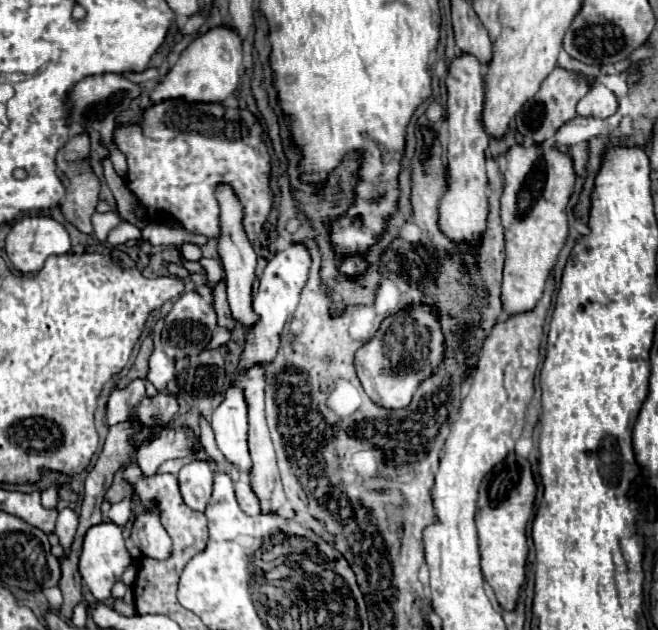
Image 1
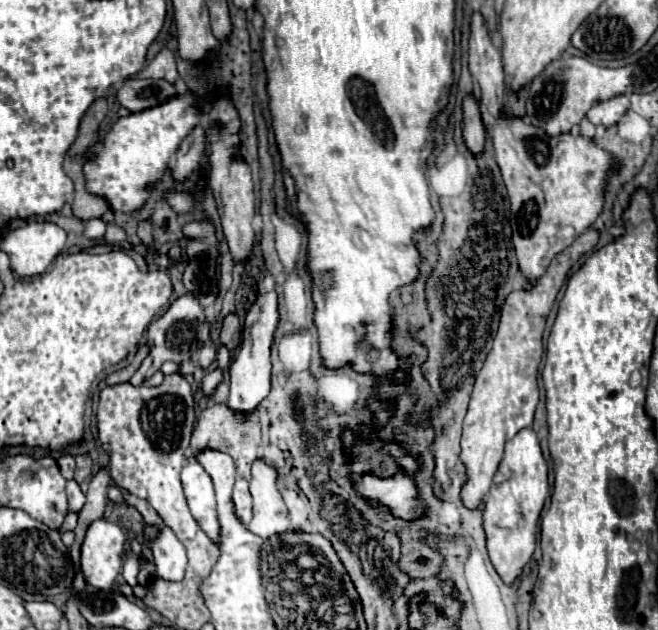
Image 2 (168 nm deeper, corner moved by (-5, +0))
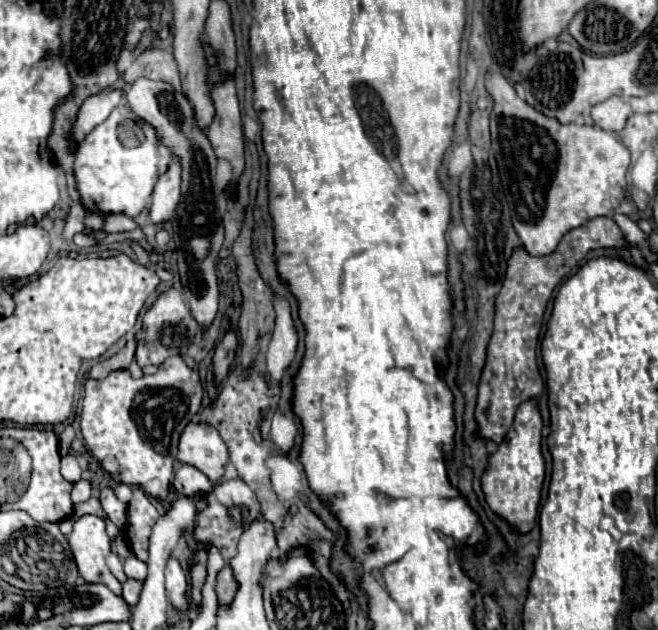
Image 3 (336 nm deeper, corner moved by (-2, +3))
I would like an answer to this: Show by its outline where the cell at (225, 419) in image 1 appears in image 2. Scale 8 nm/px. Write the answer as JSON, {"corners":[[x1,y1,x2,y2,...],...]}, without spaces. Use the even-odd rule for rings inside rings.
{"corners":[[275,291,259,295,245,317,243,341,239,345,239,353,235,355,235,359,229,367,231,393,229,393,227,407,235,413,243,413,249,417,271,391,271,345,275,339,279,319,281,317,279,317,279,305,277,305]]}

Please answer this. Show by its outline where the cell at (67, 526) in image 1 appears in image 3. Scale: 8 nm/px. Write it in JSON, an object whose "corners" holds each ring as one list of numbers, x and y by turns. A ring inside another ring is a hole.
{"corners":[[70,452,62,456,62,476,70,482,82,478,82,468,80,468,78,460,74,458,74,454,70,454]]}

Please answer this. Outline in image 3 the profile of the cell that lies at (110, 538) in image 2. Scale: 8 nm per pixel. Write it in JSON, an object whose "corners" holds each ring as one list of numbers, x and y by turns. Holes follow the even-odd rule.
{"corners":[[82,516,74,522,68,536,76,566,86,583,106,584,112,592,120,594,122,584,106,566,106,556,110,554,110,540,106,534,106,524,98,516]]}

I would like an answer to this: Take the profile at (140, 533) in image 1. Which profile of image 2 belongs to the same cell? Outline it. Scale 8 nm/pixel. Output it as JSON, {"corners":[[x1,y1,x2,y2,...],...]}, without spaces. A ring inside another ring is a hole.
{"corners":[[169,527,157,531,157,535,151,539,151,551,157,577,167,581,183,579,187,567,187,553,185,547,179,543,177,535]]}

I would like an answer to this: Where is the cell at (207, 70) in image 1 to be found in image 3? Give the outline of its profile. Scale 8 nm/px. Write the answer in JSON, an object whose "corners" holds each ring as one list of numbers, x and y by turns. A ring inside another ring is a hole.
{"corners":[[128,105,117,107,100,126,96,126,86,136,82,148,78,148,74,160,74,176,76,176,76,186,80,192,82,206,88,212,126,214,130,218,138,216,146,208,158,176,168,170,168,164,172,160,170,150,164,144,160,144,156,130,144,124,143,120,135,114,130,116,138,118,138,126,144,130,146,140,138,148,122,146,122,142,118,140,118,124,124,122,128,112,133,112]]}

